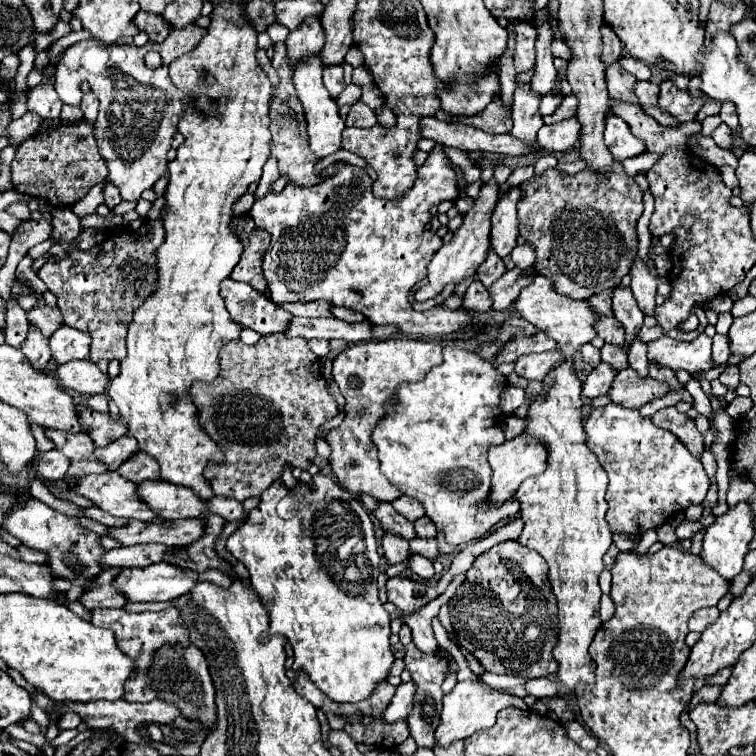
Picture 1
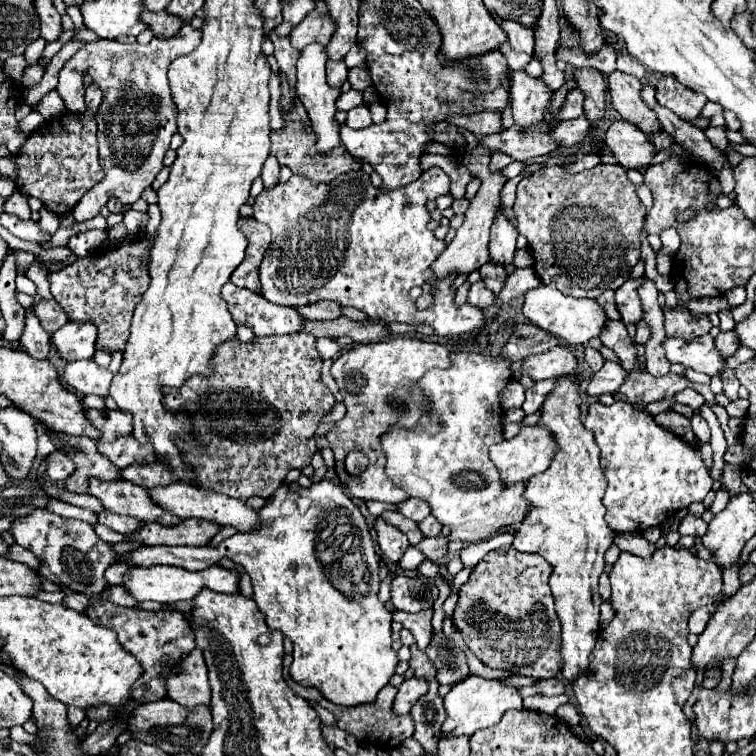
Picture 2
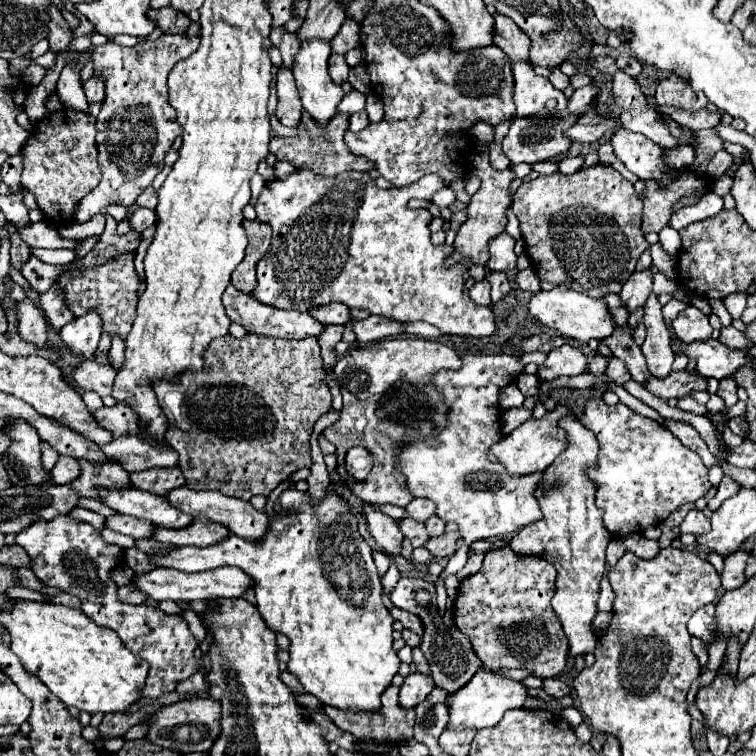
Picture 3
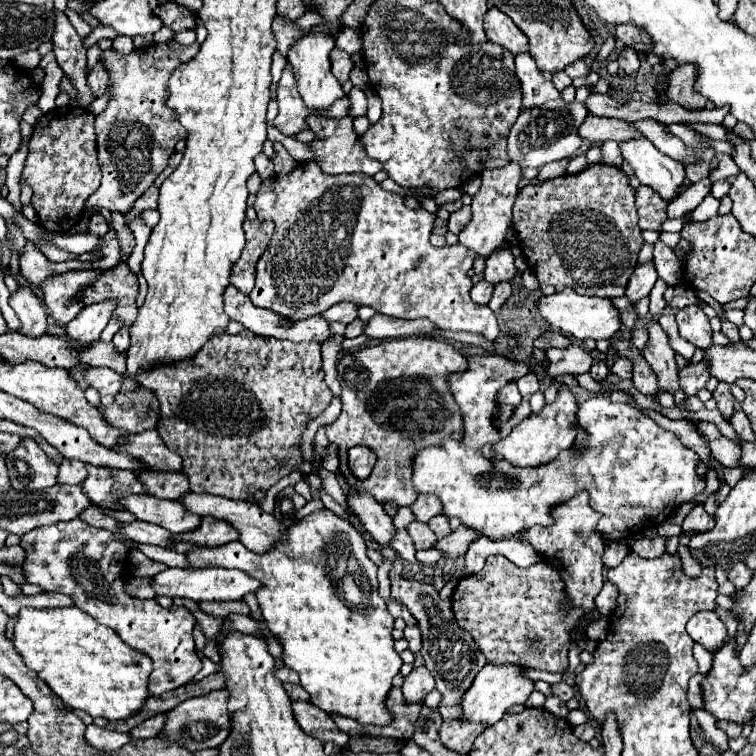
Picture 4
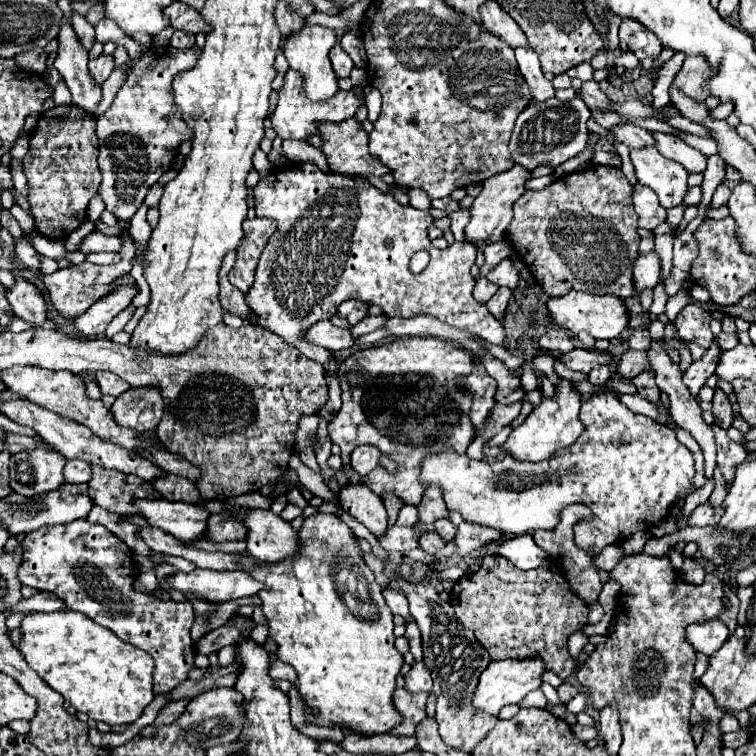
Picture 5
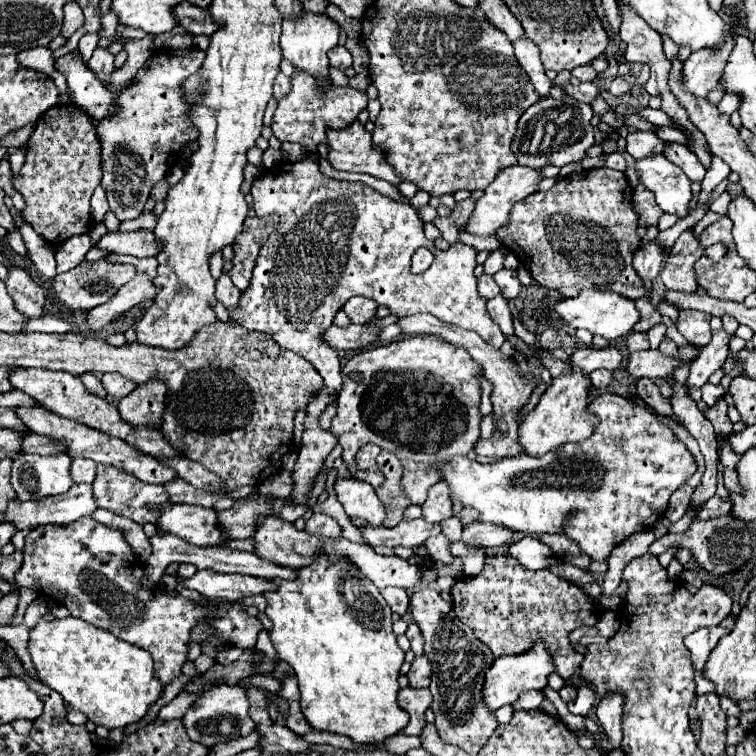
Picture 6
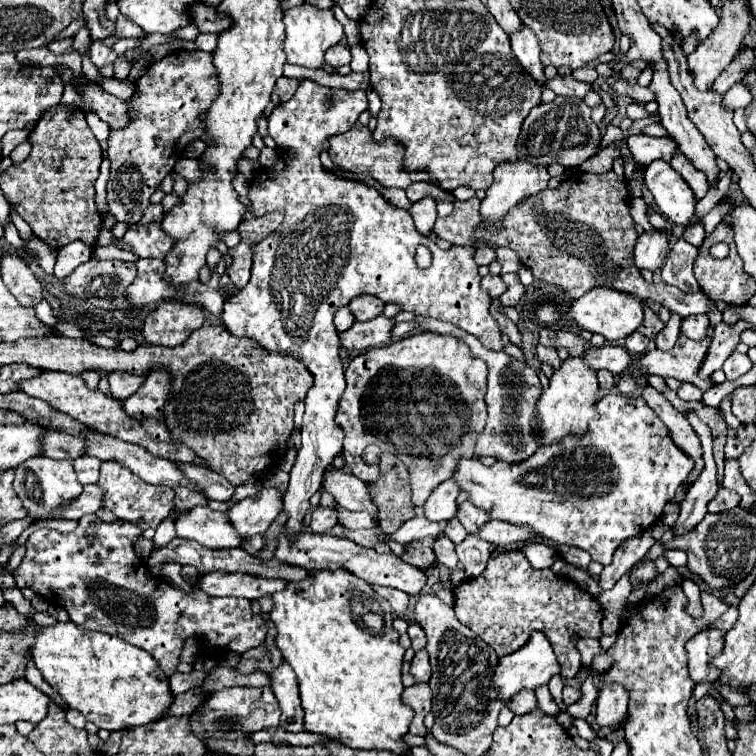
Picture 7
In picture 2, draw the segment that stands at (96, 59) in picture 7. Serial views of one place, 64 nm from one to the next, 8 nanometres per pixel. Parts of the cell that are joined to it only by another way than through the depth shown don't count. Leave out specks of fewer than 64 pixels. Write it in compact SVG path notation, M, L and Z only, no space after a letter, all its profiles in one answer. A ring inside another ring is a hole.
M90 84L90 86L86 88L86 108L88 108L92 114L96 114L100 102L102 102L102 92L98 90L98 86Z

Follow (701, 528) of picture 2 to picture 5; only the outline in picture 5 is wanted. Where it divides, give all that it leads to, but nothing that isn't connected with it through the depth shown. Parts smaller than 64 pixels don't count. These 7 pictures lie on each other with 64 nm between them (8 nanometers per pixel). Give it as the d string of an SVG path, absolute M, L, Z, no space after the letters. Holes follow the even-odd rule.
M708 502L700 504L688 518L688 526L712 526L718 524L722 516L722 508L712 508Z

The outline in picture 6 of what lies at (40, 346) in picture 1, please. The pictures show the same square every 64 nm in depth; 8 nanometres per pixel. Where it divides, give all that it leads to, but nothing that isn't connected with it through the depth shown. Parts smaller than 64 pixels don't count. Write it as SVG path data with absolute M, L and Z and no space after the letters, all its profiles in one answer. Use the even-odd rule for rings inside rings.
M10 266L8 270L10 276L6 280L6 288L16 304L16 310L20 310L20 314L28 318L42 318L42 308L46 302L44 290L38 284L34 284L34 280L22 268Z

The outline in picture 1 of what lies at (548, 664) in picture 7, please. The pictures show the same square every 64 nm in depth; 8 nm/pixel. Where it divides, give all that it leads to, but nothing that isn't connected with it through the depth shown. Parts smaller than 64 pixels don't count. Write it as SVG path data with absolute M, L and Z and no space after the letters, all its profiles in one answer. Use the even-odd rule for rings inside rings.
M470 680L458 682L454 686L454 690L444 696L444 708L442 708L442 714L440 714L440 724L434 732L436 746L442 746L442 748L446 746L448 748L448 744L452 744L456 740L466 740L474 732L494 726L496 724L496 714L502 708L508 708L508 706L518 706L522 710L529 709L522 698L508 696L504 692L492 690L490 686L486 686L482 682L470 682Z

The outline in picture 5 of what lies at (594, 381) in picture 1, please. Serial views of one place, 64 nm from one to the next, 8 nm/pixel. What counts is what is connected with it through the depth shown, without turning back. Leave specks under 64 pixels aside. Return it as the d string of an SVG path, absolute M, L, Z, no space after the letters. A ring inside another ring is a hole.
M628 350L626 354L622 354L620 362L618 362L618 374L626 380L634 378L636 374L640 374L642 370L650 370L646 352L636 352L636 350Z

